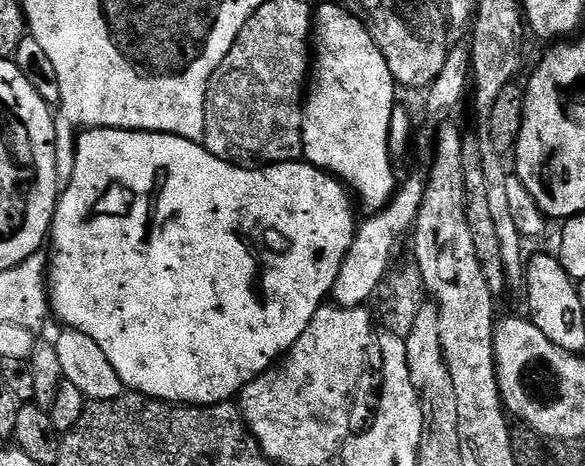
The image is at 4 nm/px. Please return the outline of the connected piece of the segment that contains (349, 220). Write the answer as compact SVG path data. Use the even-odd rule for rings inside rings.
M87 128L75 142L75 163L71 179L62 187L49 235L49 310L68 330L85 332L97 340L109 364L121 376L128 391L189 406L212 406L232 401L243 387L270 370L297 344L309 320L328 301L337 272L349 252L357 229L356 207L346 186L326 170L306 160L274 162L272 166L248 168L213 156L207 147L172 134L151 134L148 130L100 130Z

